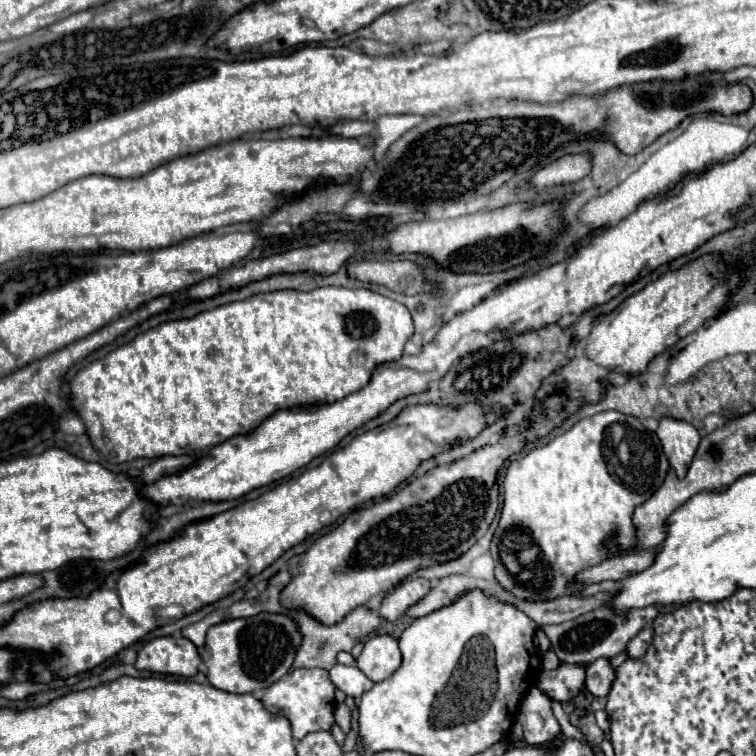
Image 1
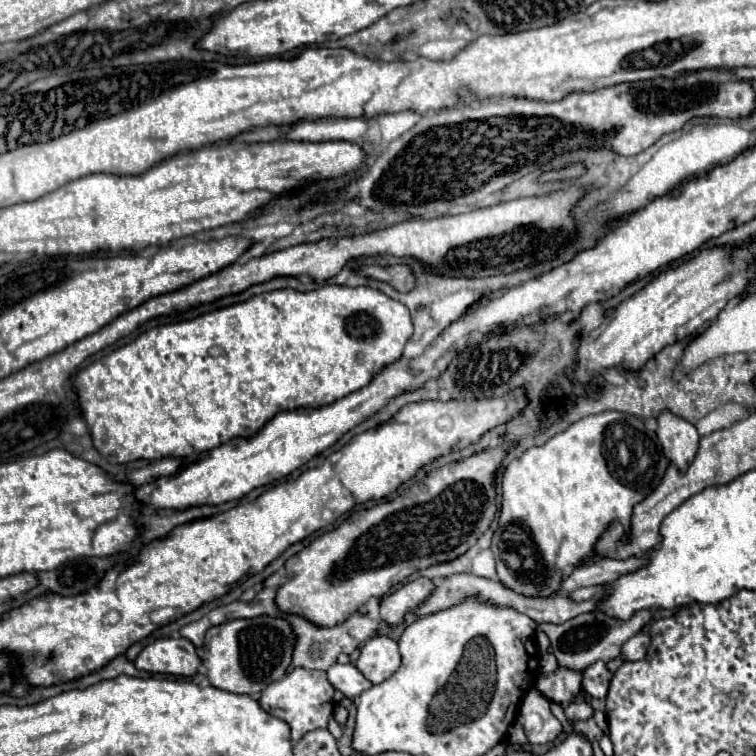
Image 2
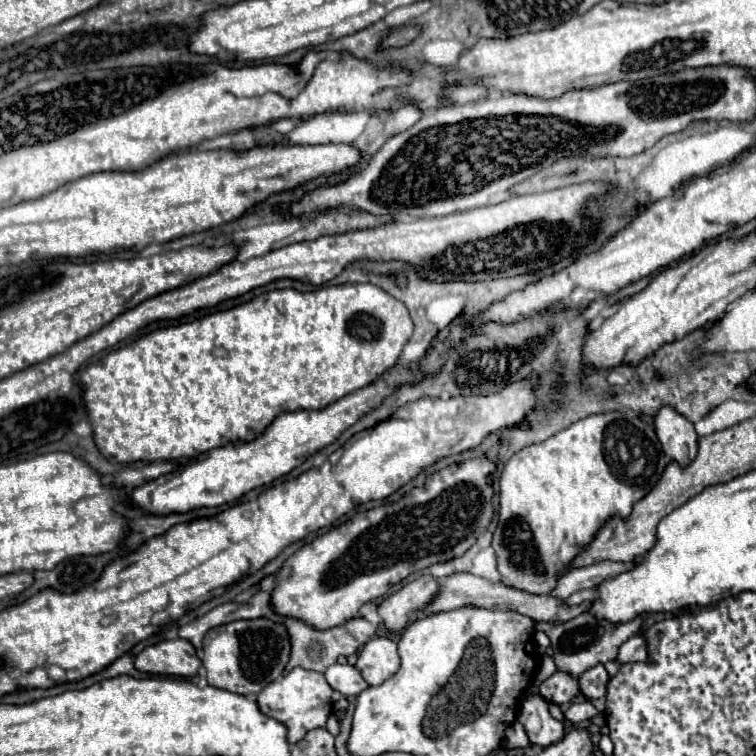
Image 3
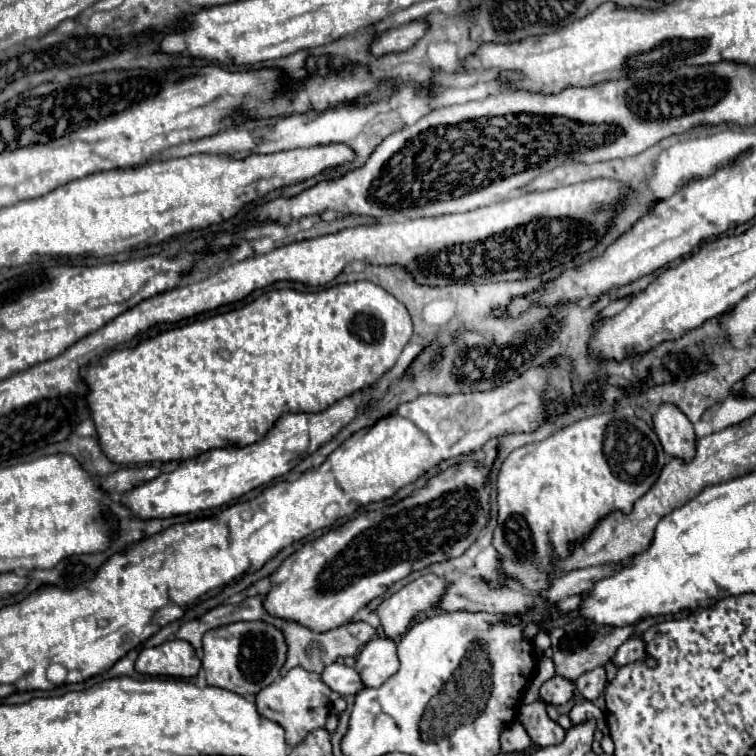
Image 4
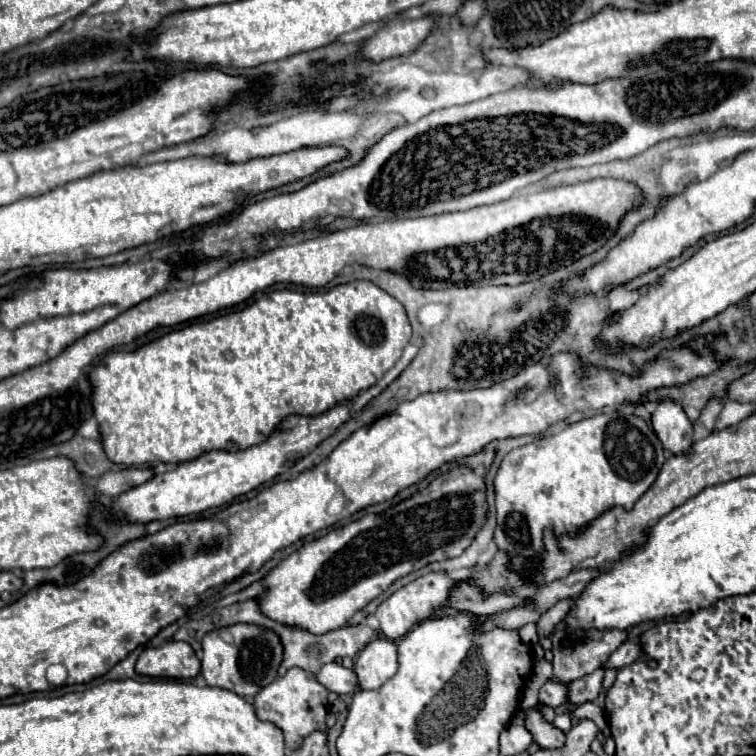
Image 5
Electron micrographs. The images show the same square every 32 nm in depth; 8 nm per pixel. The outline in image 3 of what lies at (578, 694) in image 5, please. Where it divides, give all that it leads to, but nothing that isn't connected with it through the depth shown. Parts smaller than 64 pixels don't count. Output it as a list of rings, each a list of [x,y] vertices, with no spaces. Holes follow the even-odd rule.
[[[596,664],[594,668],[586,670],[580,676],[580,690],[588,698],[602,698],[602,696],[606,696],[608,680],[610,680],[610,676],[608,676],[606,668],[602,664]]]

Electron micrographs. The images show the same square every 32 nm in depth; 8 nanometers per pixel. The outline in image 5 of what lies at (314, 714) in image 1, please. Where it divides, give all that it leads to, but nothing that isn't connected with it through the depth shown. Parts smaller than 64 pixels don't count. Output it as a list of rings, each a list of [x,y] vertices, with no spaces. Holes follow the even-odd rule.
[[[290,668],[282,678],[274,680],[266,688],[262,688],[254,698],[254,708],[260,720],[268,720],[276,724],[284,732],[286,748],[296,750],[302,740],[314,730],[326,730],[326,712],[328,712],[328,690],[318,684],[312,672],[302,668]]]

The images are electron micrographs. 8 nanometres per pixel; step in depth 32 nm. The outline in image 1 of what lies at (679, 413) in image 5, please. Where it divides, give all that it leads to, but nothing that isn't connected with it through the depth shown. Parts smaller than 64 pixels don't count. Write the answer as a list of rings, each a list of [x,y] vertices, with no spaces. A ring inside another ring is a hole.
[[[662,418],[656,434],[662,442],[670,468],[676,472],[678,478],[684,478],[700,442],[698,430],[692,424],[686,424],[682,420]]]

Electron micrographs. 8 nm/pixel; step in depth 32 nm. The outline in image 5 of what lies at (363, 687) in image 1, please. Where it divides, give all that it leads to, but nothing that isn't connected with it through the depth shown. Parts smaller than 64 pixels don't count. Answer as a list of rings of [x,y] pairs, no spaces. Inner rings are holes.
[[[336,662],[324,664],[322,670],[316,674],[316,678],[322,686],[326,686],[330,692],[336,692],[340,696],[352,694],[358,690],[356,672],[350,668],[344,668],[342,664],[336,664]]]

